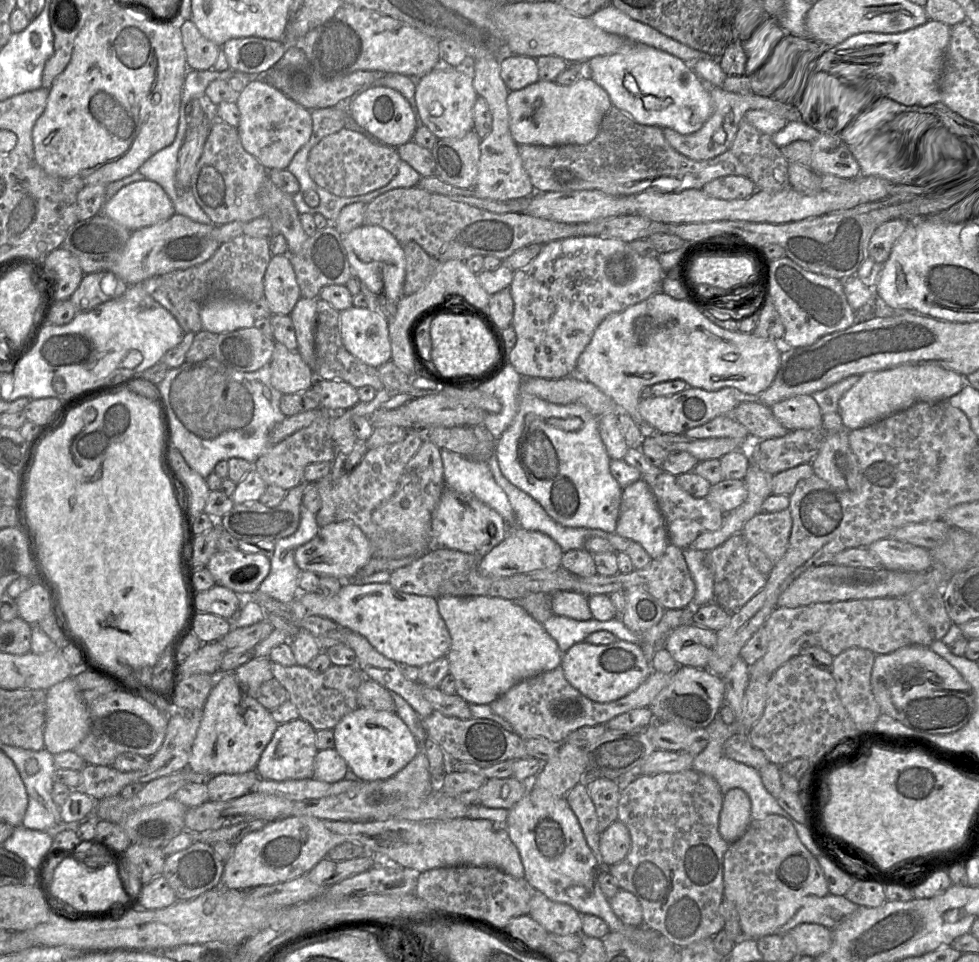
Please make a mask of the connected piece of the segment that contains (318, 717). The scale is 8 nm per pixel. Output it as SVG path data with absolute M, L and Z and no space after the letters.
M271 661L273 678L286 689L288 699L298 709L299 718L307 721L316 731L334 729L348 713L359 708L357 689L367 678L357 665L331 665L324 672L314 672L307 666L283 666Z

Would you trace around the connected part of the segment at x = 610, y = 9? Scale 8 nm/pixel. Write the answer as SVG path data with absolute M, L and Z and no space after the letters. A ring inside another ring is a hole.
M611 4L602 7L589 18L596 27L605 32L662 50L688 64L698 59L713 58L706 52L688 47L646 24L631 19Z

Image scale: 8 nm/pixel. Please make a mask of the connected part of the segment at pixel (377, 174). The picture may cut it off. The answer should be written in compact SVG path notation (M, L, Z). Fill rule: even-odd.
M342 128L321 139L309 152L307 170L318 186L339 197L367 194L387 185L401 161L393 147L372 142L360 132Z

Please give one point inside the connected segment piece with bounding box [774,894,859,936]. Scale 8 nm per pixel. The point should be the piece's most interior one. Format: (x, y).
(829, 910)

